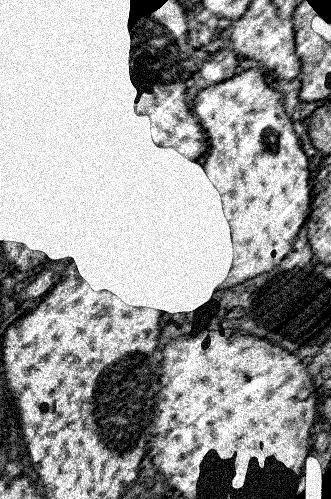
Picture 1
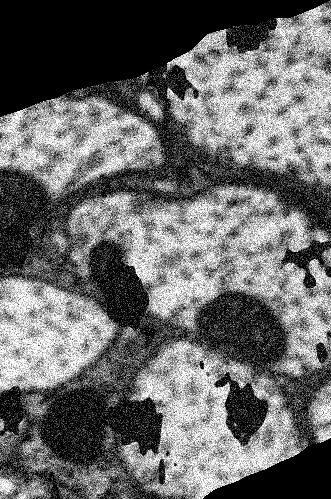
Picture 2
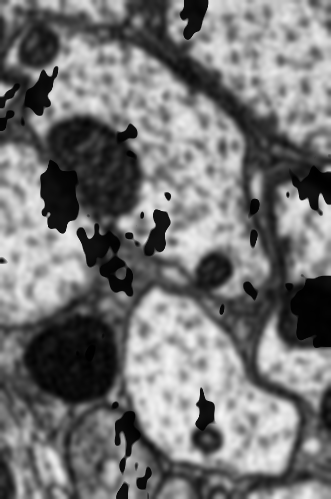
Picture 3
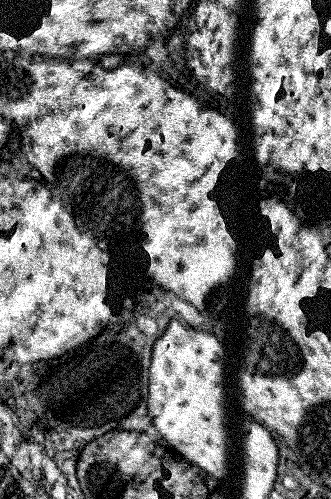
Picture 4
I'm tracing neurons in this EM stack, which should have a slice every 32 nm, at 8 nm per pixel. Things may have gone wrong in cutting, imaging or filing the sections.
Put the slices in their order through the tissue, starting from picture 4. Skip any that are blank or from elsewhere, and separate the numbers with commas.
4, 3, 1, 2

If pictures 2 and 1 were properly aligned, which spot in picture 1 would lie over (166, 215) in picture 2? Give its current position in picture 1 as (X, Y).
(67, 295)

